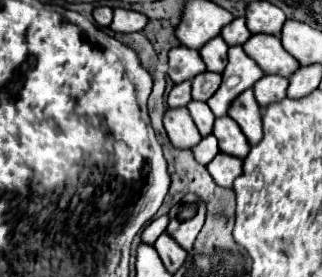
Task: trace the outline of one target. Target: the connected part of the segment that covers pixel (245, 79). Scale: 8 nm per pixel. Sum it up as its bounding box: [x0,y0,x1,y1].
[206,46,264,118]

